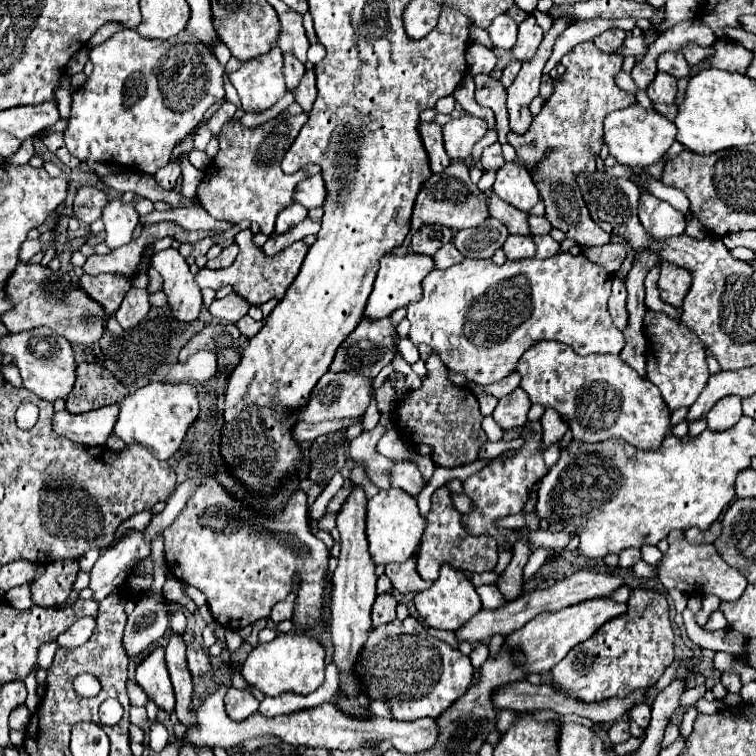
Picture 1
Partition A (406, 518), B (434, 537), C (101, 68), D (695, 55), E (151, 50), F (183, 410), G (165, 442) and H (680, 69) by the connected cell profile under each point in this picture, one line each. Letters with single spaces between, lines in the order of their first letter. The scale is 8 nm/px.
A
B
C E
D
F G
H

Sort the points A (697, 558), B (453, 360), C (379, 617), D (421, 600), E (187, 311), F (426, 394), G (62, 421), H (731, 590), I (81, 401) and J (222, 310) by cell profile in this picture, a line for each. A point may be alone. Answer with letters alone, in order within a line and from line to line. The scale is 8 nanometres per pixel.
A H
B
C
D
E
F
G
I
J

